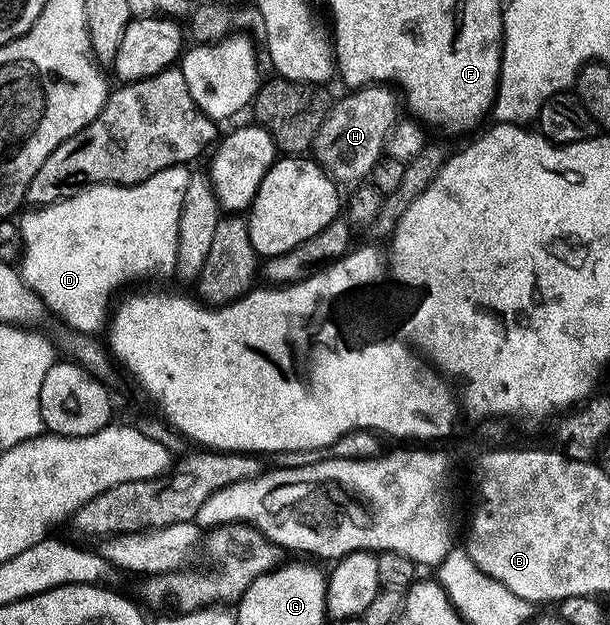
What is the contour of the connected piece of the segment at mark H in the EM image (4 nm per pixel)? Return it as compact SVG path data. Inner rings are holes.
M371 84L350 92L353 92L350 96L343 97L338 104L336 101L330 107L311 149L312 159L341 186L353 186L368 177L371 169L382 159L387 134L391 134L399 119L399 96L392 87Z

